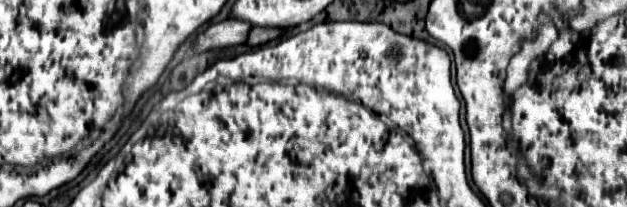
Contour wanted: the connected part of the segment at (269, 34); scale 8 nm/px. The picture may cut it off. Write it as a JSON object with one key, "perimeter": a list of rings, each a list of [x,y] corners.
{"perimeter":[[[257,26],[249,32],[247,44],[249,46],[259,46],[259,44],[267,44],[273,38],[279,38],[287,32],[289,28],[279,28],[279,26]]]}

